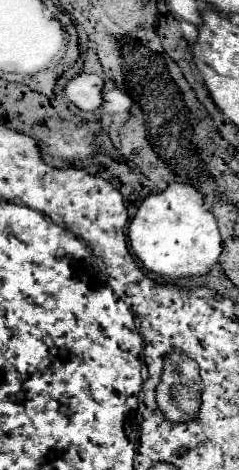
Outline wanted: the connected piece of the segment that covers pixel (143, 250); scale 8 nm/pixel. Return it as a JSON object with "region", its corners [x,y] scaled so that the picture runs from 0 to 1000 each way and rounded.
{"region":[[[741,387],[590,430],[556,468],[540,472],[540,519],[556,545],[607,574],[699,600],[849,591],[891,574],[925,545],[925,502],[900,460],[849,443],[849,421],[824,400]]]}

